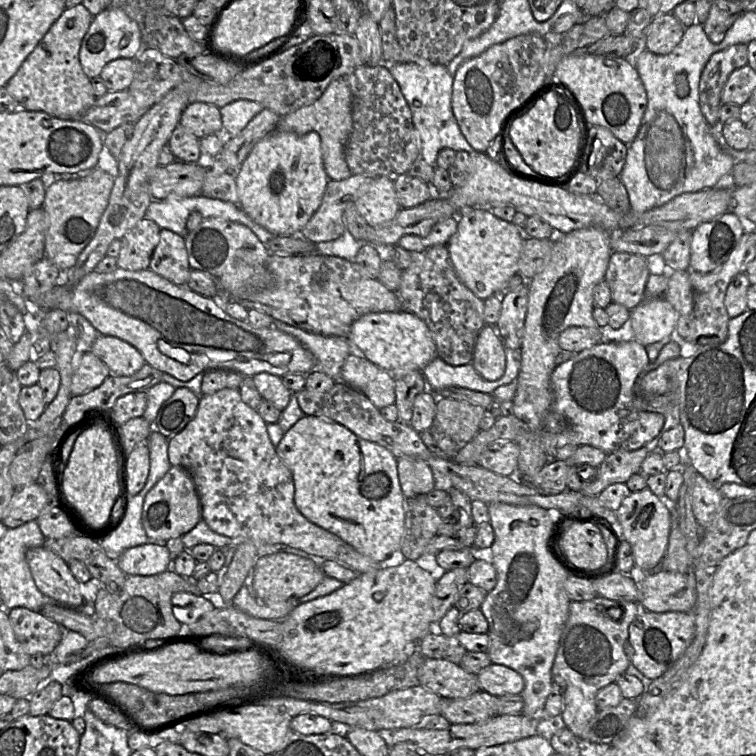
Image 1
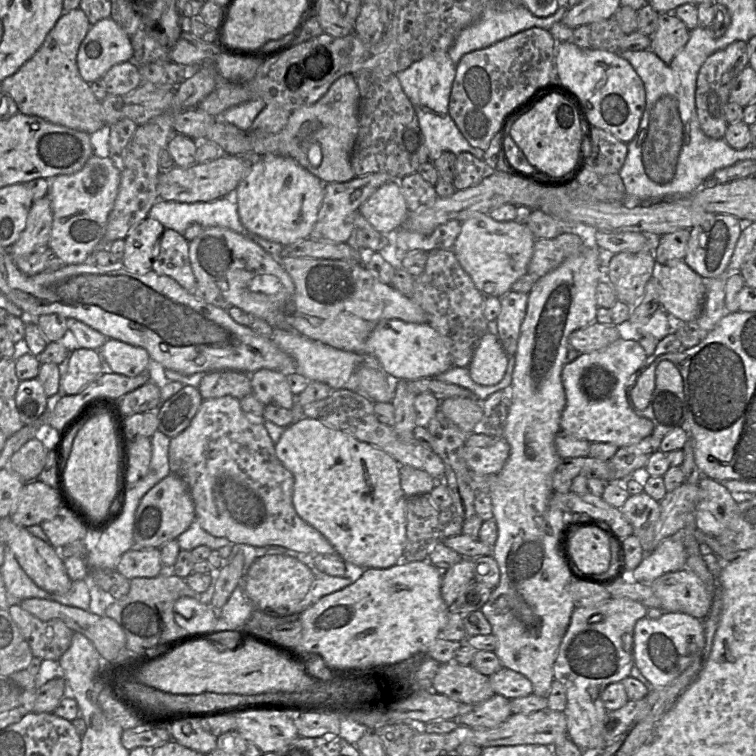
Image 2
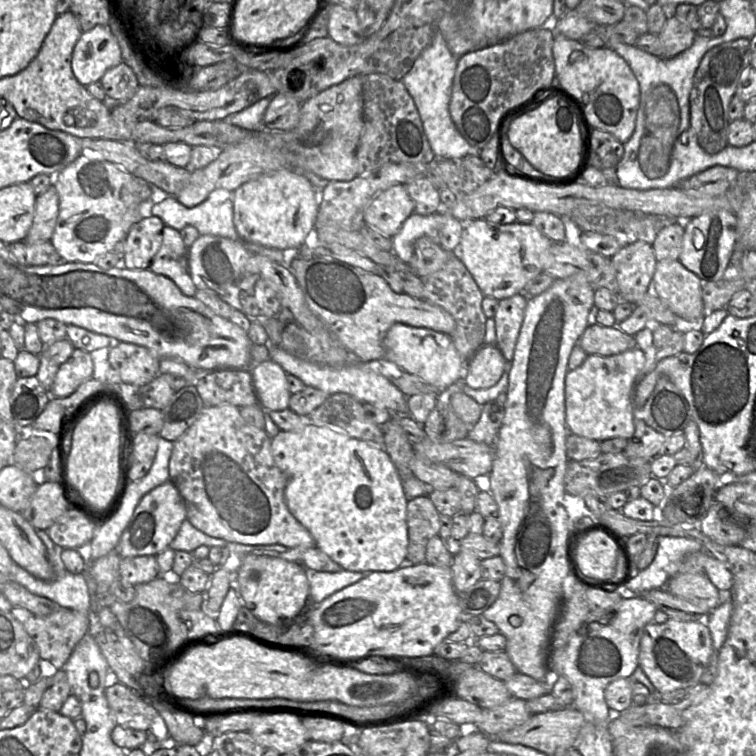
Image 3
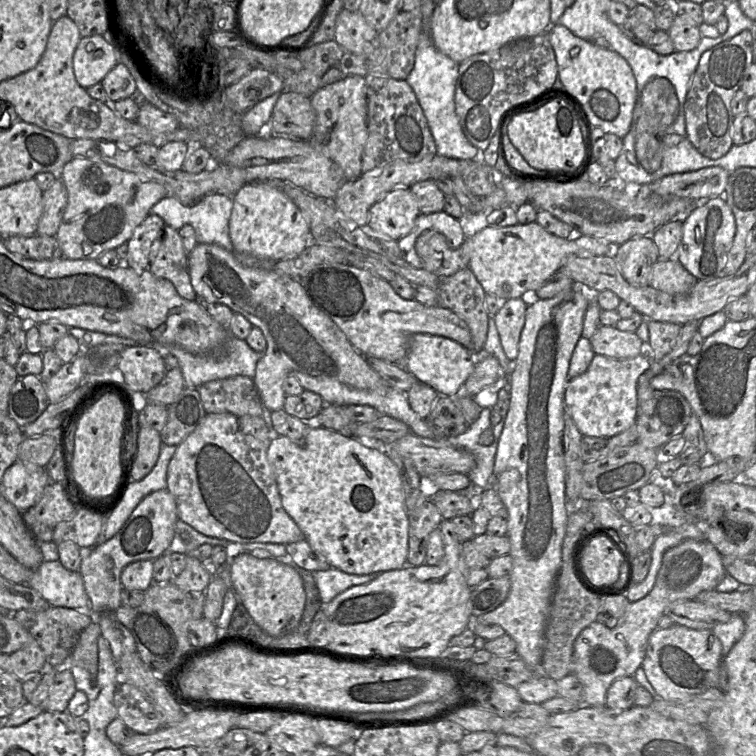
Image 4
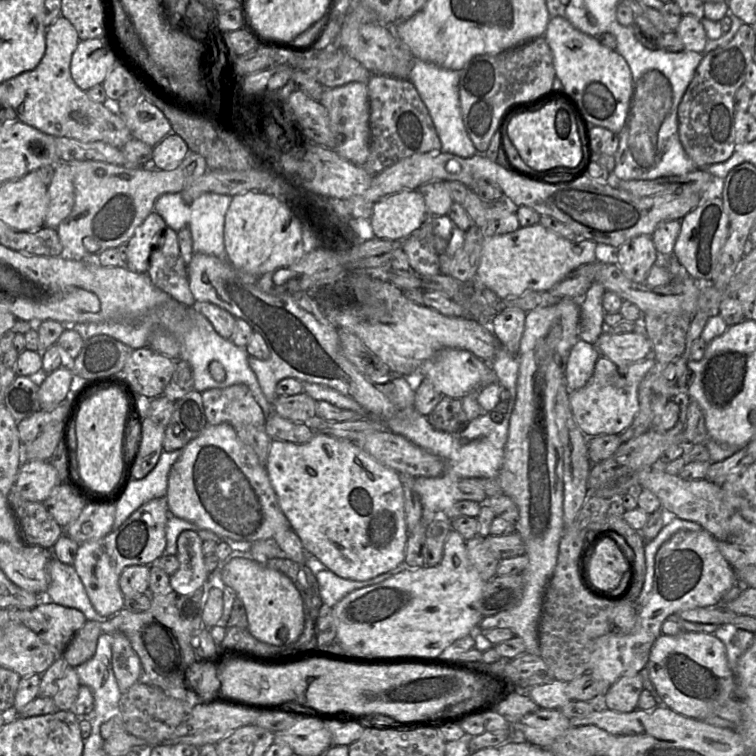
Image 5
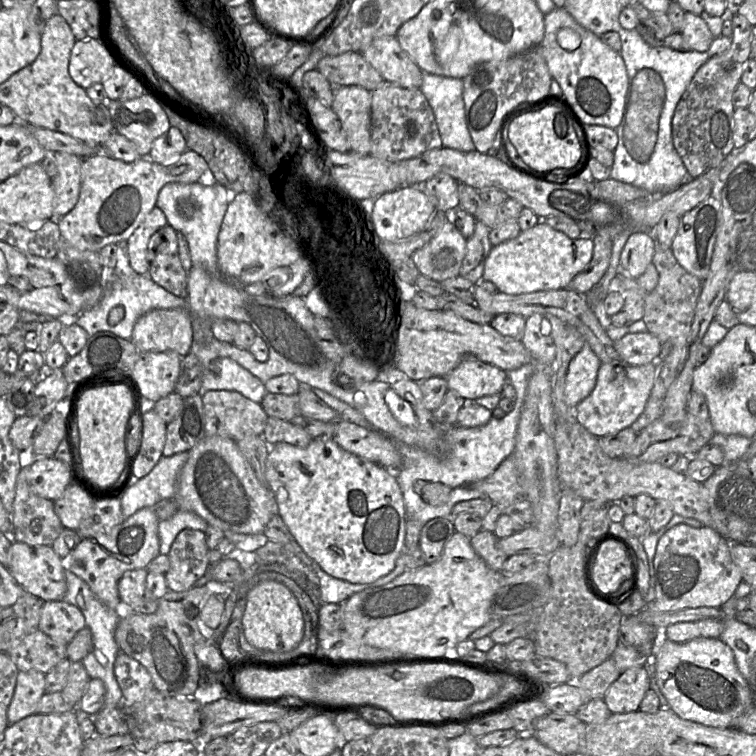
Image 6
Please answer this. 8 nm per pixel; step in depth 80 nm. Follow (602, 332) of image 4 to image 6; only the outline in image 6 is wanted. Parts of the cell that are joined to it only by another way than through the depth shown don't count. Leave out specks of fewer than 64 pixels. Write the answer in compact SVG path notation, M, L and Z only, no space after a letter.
M648 331L628 333L614 342L614 347L625 364L639 366L657 361L662 343Z

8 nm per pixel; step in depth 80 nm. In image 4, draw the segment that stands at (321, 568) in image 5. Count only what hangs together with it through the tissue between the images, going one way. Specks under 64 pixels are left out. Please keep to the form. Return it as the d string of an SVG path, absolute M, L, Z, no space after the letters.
M329 568L323 571L311 572L318 587L322 604L328 604L337 595L347 589L367 584L376 579L381 573L372 573L368 575L347 574L335 568Z

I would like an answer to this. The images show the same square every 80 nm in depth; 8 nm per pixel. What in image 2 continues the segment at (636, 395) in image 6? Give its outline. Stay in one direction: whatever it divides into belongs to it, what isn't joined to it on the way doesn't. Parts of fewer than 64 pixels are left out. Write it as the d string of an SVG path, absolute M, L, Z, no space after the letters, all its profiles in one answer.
M618 339L603 349L583 353L565 364L561 379L566 405L561 415L560 431L589 443L612 443L619 448L649 436L654 425L651 420L634 413L629 389L629 380L646 358L646 352L637 340Z

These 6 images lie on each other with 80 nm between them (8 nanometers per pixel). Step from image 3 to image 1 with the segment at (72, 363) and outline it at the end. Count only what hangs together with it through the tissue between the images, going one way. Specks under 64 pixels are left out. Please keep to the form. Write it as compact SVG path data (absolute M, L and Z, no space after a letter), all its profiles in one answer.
M81 348L79 365L71 381L71 395L85 394L98 386L111 375L109 368L89 349Z

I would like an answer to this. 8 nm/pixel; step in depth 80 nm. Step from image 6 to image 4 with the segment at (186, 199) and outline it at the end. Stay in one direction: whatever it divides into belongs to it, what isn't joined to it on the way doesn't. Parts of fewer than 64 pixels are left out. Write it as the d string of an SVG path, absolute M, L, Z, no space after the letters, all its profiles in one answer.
M208 194L191 205L184 205L172 195L166 195L151 209L151 214L156 214L163 219L166 225L179 230L184 225L191 225L196 234L197 243L217 244L225 250L234 251L229 236L229 219L233 208L233 195Z

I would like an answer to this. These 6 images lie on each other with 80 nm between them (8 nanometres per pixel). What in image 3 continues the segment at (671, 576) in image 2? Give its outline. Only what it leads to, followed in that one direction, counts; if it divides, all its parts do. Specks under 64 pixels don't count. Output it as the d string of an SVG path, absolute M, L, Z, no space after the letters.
M677 573L667 581L664 588L706 612L711 612L720 605L718 589L705 573Z

